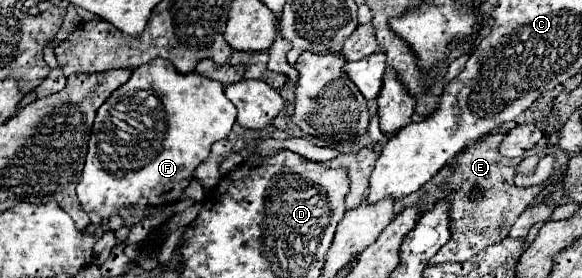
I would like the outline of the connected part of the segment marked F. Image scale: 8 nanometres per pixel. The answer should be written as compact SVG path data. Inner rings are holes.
M155 58L135 68L131 80L115 90L95 116L93 132L87 144L87 160L77 184L77 196L83 210L95 210L101 218L121 212L125 226L133 226L143 216L153 214L157 208L177 202L181 192L189 186L193 170L209 158L213 142L227 138L235 124L237 108L231 104L231 100L227 100L223 90L223 84L207 80L207 76L197 76L197 72L175 72L175 66L169 60ZM129 204L135 206L135 212L123 210Z

